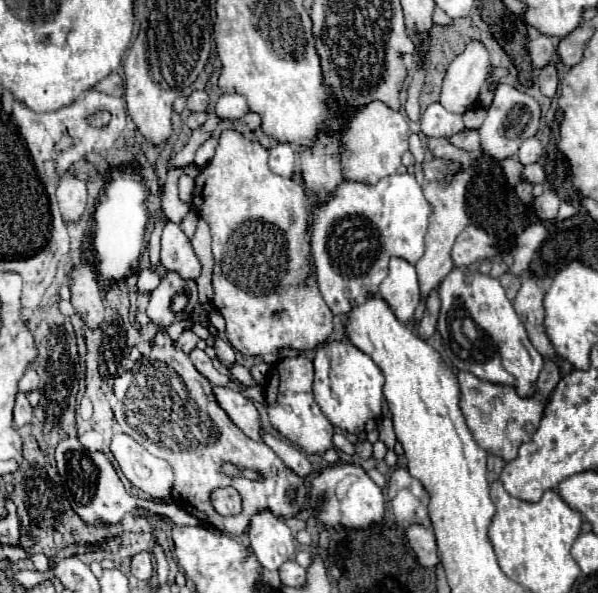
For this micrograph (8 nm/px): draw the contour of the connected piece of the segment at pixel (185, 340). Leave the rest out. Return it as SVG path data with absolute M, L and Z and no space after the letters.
M184 331L180 337L178 337L178 347L184 351L184 353L190 353L192 349L196 349L200 337L194 333L194 331Z

